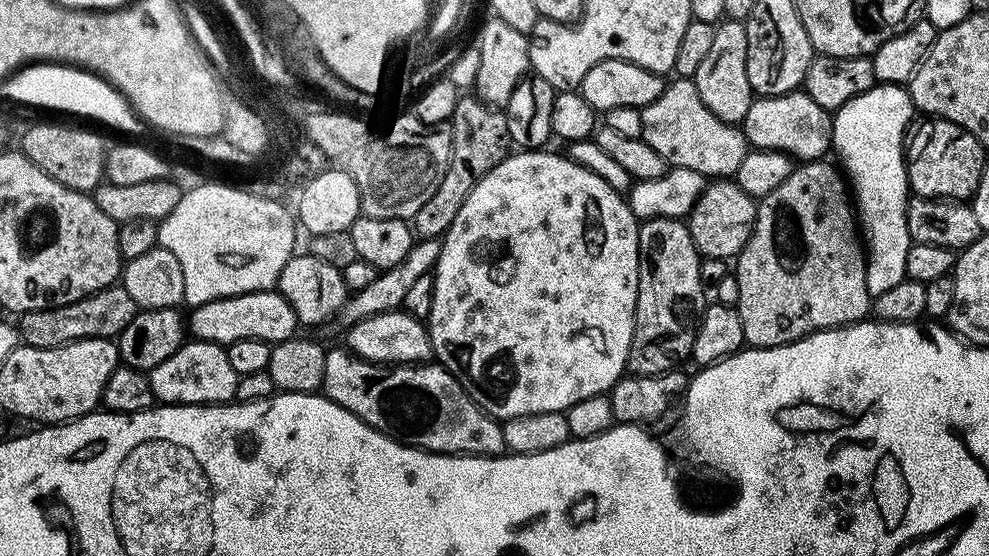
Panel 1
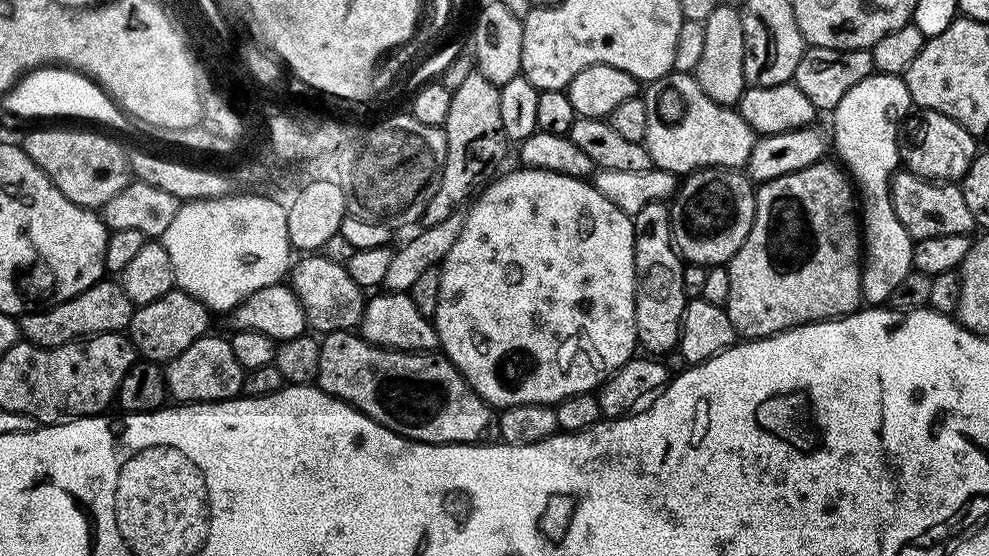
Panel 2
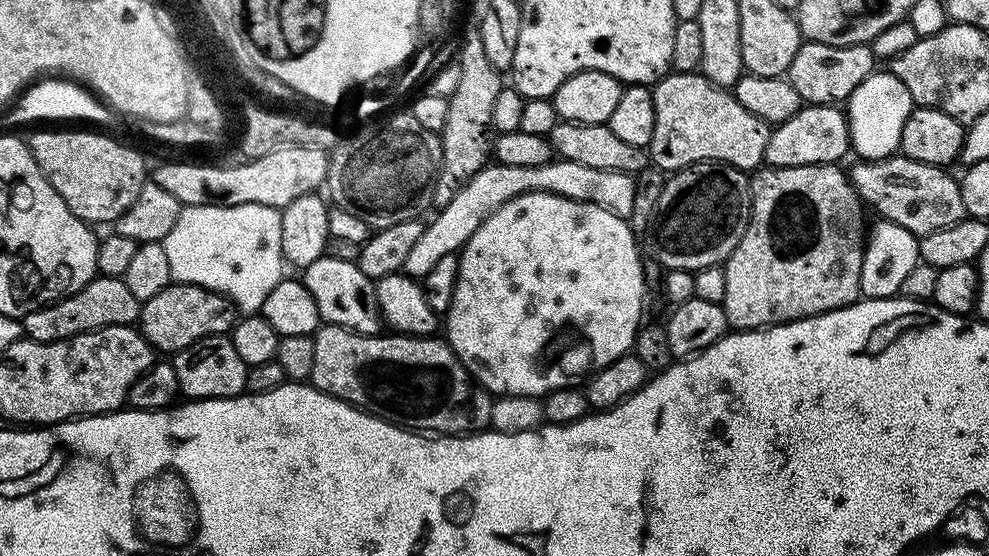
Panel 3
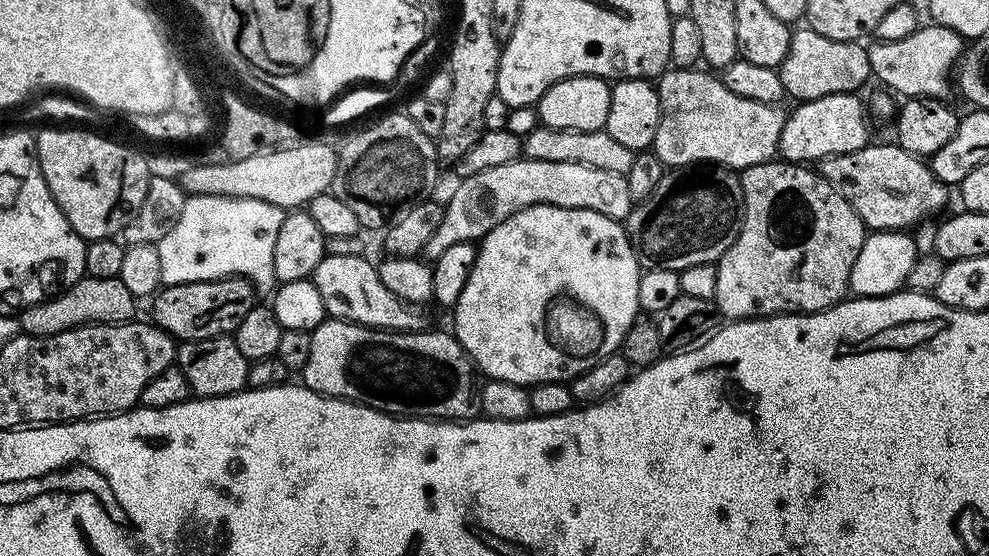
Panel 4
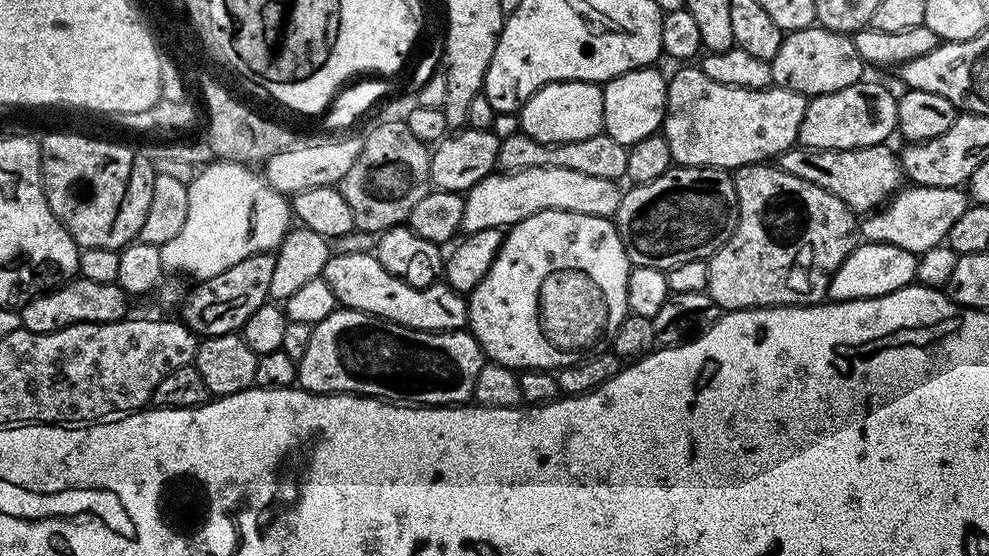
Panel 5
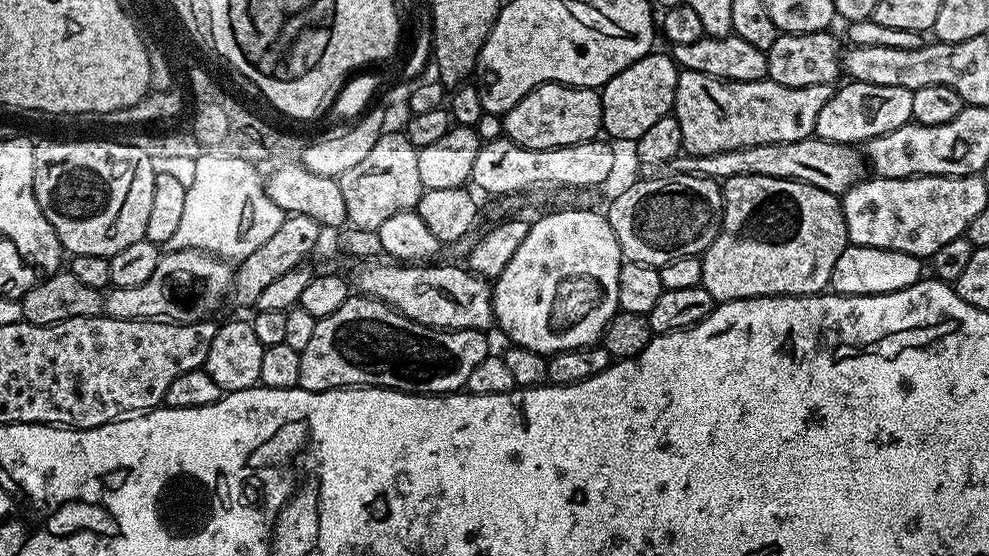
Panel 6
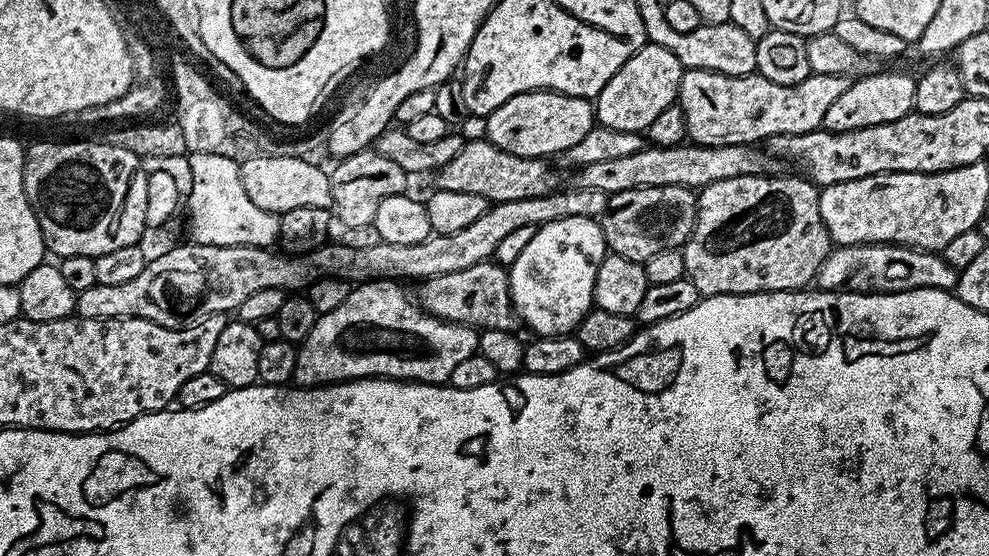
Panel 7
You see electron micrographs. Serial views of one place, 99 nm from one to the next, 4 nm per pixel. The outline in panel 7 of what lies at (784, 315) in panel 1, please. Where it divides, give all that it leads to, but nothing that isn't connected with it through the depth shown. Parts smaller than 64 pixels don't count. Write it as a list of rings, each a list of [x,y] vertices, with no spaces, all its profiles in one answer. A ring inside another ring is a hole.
[[[765,174],[763,176],[743,176],[742,178],[726,178],[726,182],[714,182],[710,186],[699,189],[696,202],[696,225],[692,237],[684,243],[683,253],[686,262],[687,279],[698,286],[701,297],[705,296],[741,296],[747,292],[794,292],[811,285],[816,279],[822,262],[832,251],[834,245],[826,226],[822,222],[822,214],[818,210],[820,188],[803,175],[784,176],[785,174]]]

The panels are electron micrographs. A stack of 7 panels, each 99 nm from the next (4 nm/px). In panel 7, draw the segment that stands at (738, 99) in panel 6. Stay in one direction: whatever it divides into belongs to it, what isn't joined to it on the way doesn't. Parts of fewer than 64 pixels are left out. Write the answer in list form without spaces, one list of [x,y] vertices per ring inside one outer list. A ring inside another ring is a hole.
[[[690,68],[680,80],[678,103],[686,114],[686,130],[691,143],[756,146],[772,136],[801,136],[817,131],[824,123],[826,110],[830,110],[830,105],[842,95],[845,86],[845,77],[838,74],[813,74],[794,86],[778,86],[778,82],[770,82],[759,74],[727,76]]]

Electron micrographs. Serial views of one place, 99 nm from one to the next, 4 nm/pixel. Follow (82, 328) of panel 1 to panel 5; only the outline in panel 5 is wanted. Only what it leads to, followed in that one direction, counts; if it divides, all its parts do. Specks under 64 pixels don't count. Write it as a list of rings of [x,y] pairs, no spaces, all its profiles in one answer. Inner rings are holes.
[[[73,278],[67,284],[53,288],[51,292],[41,292],[30,302],[19,309],[22,327],[31,332],[46,334],[54,330],[62,330],[75,324],[105,324],[118,322],[129,315],[130,297],[119,284],[106,282],[90,282],[83,278]]]

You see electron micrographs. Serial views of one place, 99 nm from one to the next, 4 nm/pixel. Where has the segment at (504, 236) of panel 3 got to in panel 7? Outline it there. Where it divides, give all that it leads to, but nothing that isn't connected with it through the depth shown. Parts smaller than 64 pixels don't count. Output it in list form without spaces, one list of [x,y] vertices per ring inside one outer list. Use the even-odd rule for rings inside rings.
[[[562,218],[555,220],[549,224],[542,224],[537,227],[534,238],[530,238],[530,242],[522,249],[522,254],[518,254],[518,258],[514,258],[514,262],[508,268],[508,281],[510,282],[510,294],[512,295],[512,305],[516,307],[516,315],[521,321],[524,320],[533,328],[536,336],[563,336],[571,333],[580,323],[587,312],[592,311],[594,307],[594,282],[598,270],[602,266],[605,256],[609,255],[608,243],[600,229],[599,219],[591,220],[590,218]]]

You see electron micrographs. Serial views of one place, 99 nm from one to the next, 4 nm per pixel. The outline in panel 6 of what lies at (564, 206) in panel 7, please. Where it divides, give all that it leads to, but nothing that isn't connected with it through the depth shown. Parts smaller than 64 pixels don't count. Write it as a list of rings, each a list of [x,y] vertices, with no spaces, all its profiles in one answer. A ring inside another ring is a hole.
[[[187,248],[177,252],[165,251],[160,257],[158,266],[154,266],[154,274],[142,282],[142,286],[126,286],[125,288],[109,287],[102,296],[103,315],[115,320],[166,320],[170,324],[196,324],[199,320],[209,319],[212,311],[220,304],[224,295],[229,295],[234,284],[234,268],[229,261],[219,256],[211,256],[197,248]]]

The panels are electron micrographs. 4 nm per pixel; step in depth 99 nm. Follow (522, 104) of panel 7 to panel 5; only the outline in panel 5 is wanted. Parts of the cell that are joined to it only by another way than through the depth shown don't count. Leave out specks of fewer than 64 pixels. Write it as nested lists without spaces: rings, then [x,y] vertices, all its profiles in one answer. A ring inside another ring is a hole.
[[[556,80],[542,86],[520,107],[520,131],[543,144],[582,142],[582,138],[601,135],[604,130],[603,93],[603,87],[591,80]]]

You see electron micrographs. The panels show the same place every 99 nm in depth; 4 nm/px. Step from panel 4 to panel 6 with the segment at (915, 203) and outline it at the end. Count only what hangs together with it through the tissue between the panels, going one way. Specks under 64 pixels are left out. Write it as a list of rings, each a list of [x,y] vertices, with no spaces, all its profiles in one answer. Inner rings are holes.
[[[815,134],[807,136],[798,142],[770,142],[762,146],[746,146],[738,150],[722,150],[718,154],[694,156],[681,154],[666,166],[669,173],[678,176],[701,176],[711,180],[725,181],[735,176],[765,176],[766,178],[786,178],[787,180],[801,180],[810,186],[818,186],[818,190],[826,190],[830,194],[843,197],[854,185],[859,184],[866,172],[866,164],[861,153],[850,144],[831,144],[819,140]]]

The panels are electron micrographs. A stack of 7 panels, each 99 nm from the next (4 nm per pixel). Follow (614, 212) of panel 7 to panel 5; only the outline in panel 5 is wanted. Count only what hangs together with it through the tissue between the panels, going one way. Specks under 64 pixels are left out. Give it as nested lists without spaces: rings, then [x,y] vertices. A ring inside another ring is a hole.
[[[673,166],[662,178],[629,189],[621,195],[614,217],[629,265],[667,270],[682,262],[708,260],[738,226],[738,190],[731,171]]]

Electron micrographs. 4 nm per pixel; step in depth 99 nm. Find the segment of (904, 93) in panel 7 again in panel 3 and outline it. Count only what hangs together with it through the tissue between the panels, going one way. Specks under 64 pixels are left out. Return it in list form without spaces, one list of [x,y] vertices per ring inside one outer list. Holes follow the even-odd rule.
[[[809,104],[800,107],[790,118],[786,118],[786,122],[775,125],[769,131],[764,164],[770,168],[835,164],[843,161],[844,155],[849,155],[851,142],[852,139],[848,133],[848,117],[843,107],[834,104]]]

